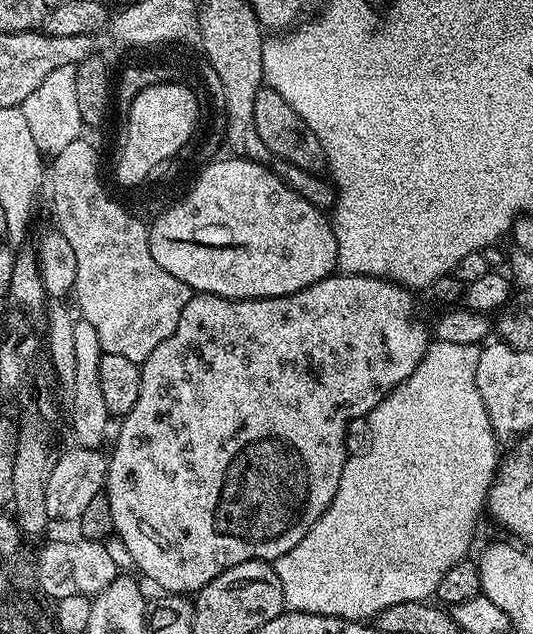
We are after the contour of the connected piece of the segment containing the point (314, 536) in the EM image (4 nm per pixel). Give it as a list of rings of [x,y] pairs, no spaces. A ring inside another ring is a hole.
[[[449,341],[429,342],[428,351],[422,357],[418,369],[414,369],[414,373],[410,373],[410,377],[406,377],[406,381],[399,383],[393,391],[389,391],[383,401],[369,413],[366,417],[366,424],[368,423],[368,431],[372,434],[372,440],[368,443],[368,452],[365,455],[349,454],[345,458],[342,477],[338,481],[338,493],[334,493],[334,501],[330,501],[326,513],[322,513],[322,517],[318,517],[318,521],[314,521],[314,525],[308,530],[306,537],[302,537],[302,541],[298,541],[298,545],[294,545],[294,549],[290,549],[285,555],[274,560],[278,581],[282,581],[282,597],[285,608],[321,615],[324,607],[328,607],[328,603],[320,603],[320,599],[328,599],[328,595],[332,595],[332,611],[340,611],[340,583],[344,583],[344,567],[348,567],[348,587],[360,587],[360,567],[364,567],[364,563],[360,563],[360,543],[364,543],[364,539],[368,539],[368,527],[372,527],[372,523],[432,523],[432,539],[436,539],[436,551],[440,551],[440,555],[436,555],[436,559],[440,559],[440,563],[432,563],[432,551],[428,551],[428,563],[420,563],[420,559],[424,559],[424,555],[420,555],[420,543],[416,543],[416,555],[412,555],[412,551],[408,551],[408,547],[404,547],[404,551],[396,551],[396,559],[384,559],[383,562],[372,563],[372,575],[376,575],[376,579],[372,579],[372,583],[364,583],[364,587],[368,587],[368,591],[372,591],[372,595],[378,596],[381,601],[427,600],[429,597],[435,596],[438,581],[442,581],[446,569],[450,569],[450,565],[454,565],[469,554],[468,546],[472,543],[476,522],[480,519],[480,511],[482,515],[485,510],[488,491],[492,488],[492,481],[498,470],[498,454],[496,455],[498,436],[496,430],[490,425],[486,405],[482,405],[482,393],[478,393],[478,385],[476,384],[476,370],[480,353],[481,348],[474,344],[454,344]],[[400,571],[408,571],[408,587],[404,587],[404,575]]]

